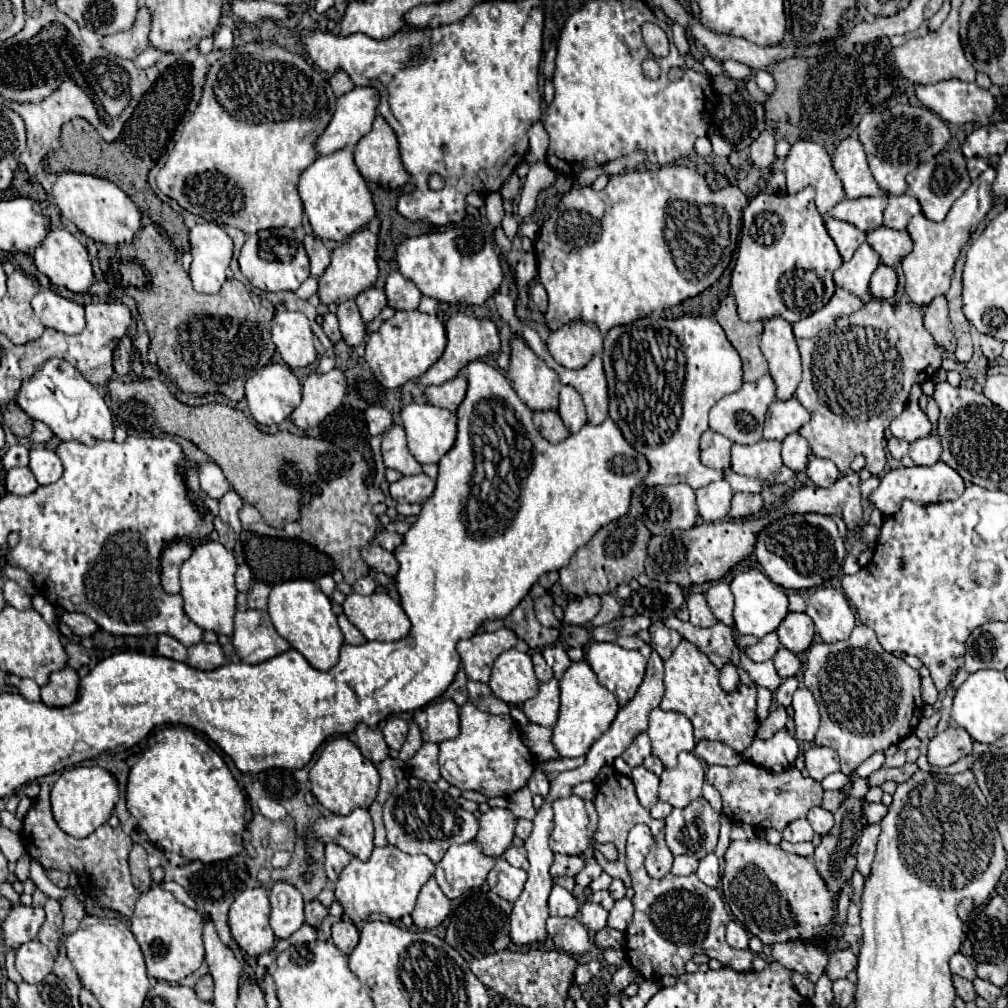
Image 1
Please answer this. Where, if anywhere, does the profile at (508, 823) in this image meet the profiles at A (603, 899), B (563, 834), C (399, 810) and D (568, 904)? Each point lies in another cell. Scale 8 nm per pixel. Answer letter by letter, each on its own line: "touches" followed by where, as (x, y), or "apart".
A: apart
B: apart
C: touches (477, 830)
D: apart

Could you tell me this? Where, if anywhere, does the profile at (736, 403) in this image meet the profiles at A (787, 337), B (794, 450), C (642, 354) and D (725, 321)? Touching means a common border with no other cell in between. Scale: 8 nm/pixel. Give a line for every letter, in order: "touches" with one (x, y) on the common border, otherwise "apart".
A: touches (774, 384)
B: apart
C: touches (719, 400)
D: touches (756, 380)

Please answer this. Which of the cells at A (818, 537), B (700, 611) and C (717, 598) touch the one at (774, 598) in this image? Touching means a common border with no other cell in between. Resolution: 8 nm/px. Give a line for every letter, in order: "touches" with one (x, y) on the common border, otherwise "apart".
A: touches (770, 579)
B: apart
C: touches (733, 604)

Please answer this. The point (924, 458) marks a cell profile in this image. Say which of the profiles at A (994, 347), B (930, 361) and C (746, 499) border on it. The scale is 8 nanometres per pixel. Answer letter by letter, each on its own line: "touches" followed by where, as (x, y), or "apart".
A: apart
B: apart
C: apart

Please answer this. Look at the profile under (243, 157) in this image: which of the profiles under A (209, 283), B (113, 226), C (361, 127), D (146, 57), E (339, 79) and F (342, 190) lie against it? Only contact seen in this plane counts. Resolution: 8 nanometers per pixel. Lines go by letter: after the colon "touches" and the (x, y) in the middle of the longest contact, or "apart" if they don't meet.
A: touches (215, 221)
B: apart
C: touches (325, 128)
D: apart
E: touches (332, 89)
F: touches (297, 186)

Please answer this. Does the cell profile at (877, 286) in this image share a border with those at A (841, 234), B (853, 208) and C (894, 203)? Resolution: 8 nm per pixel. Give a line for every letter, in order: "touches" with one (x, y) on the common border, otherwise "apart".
A: apart
B: apart
C: apart

